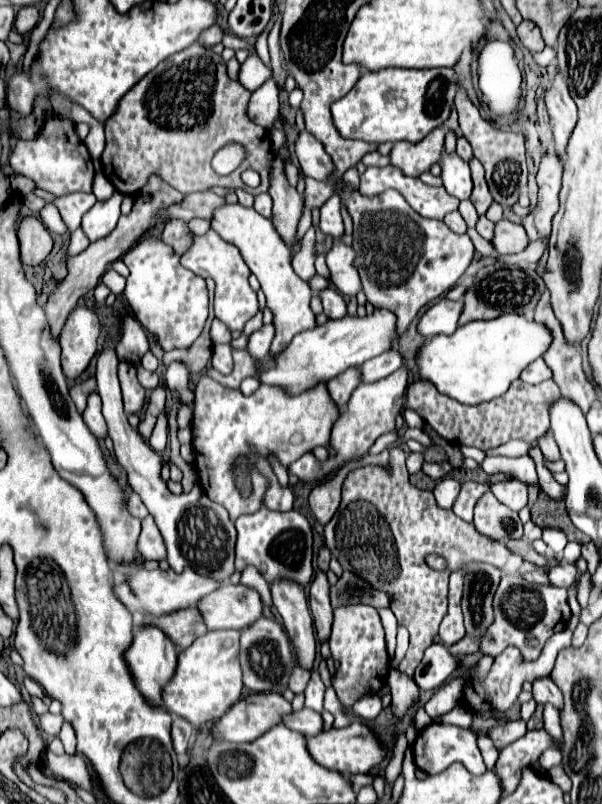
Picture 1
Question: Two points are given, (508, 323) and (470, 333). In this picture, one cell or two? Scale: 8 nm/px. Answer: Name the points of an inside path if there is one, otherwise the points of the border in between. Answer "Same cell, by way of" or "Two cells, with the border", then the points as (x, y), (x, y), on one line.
Same cell, by way of (489, 339)

